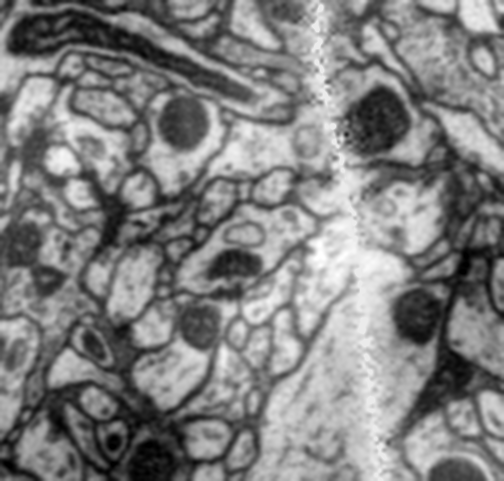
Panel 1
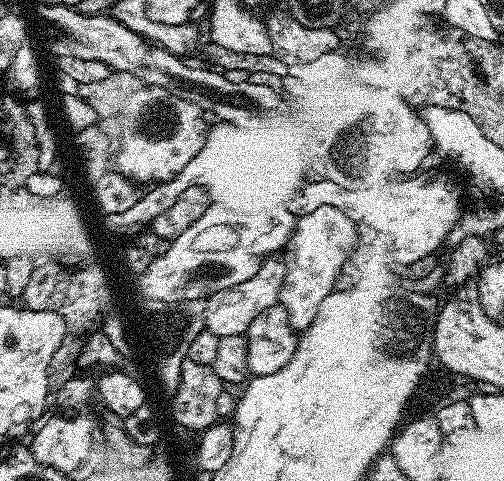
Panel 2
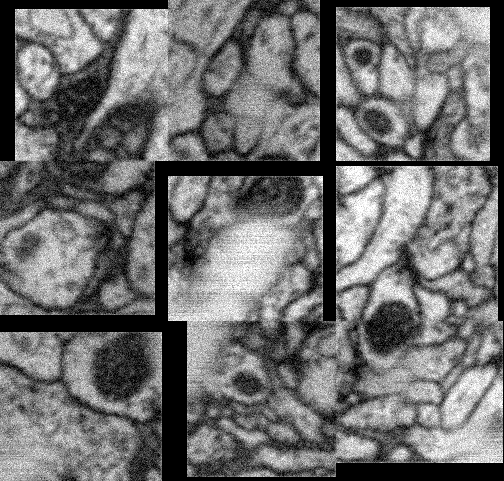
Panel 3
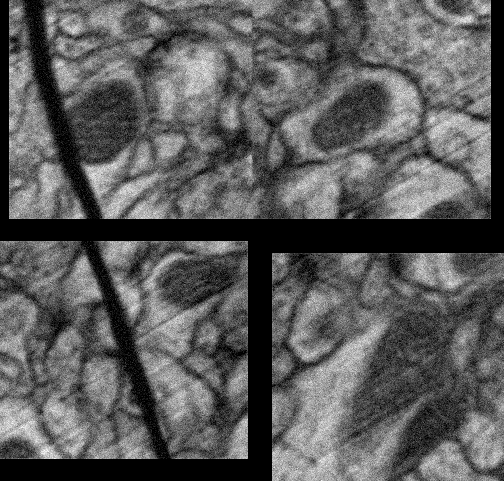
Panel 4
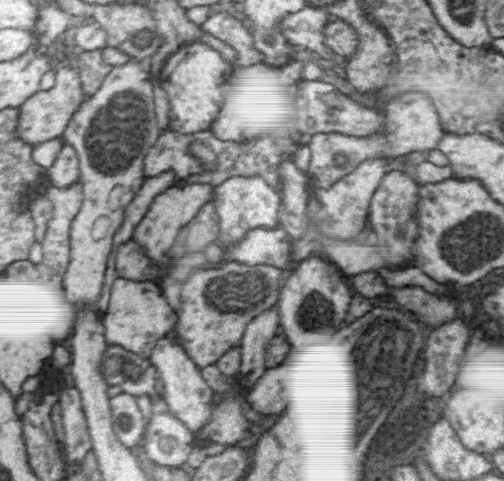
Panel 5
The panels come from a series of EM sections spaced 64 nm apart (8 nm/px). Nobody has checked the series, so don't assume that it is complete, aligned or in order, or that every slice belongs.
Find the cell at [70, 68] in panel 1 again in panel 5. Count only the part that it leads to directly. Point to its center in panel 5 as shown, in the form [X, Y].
[92, 37]

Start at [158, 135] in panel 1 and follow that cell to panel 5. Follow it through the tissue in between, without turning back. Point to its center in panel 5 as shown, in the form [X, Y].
[197, 79]

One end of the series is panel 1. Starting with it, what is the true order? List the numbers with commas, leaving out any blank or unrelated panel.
1, 2, 3, 4, 5

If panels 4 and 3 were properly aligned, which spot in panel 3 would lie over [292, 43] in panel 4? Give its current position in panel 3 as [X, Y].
[218, 416]

